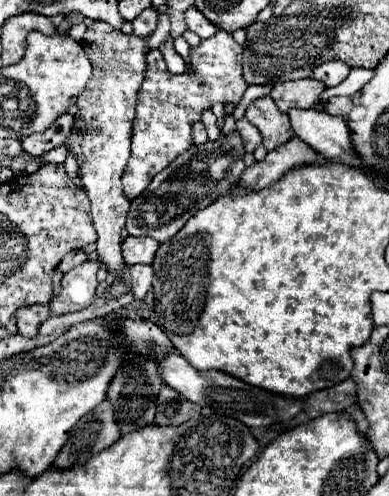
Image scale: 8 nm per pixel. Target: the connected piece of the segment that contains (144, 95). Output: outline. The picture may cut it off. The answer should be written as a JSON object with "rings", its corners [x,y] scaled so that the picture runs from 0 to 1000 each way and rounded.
{"rings":[[[558,67],[537,79],[519,79],[506,95],[491,95],[486,131],[491,143],[450,151],[429,139],[414,107],[388,99],[378,107],[373,163],[352,196],[352,232],[342,244],[342,308],[316,349],[321,397],[342,405],[388,369],[393,353],[419,345],[445,321],[455,321],[486,292],[496,292],[496,248],[517,240],[527,220],[553,208],[609,212],[625,196],[635,167],[620,151],[620,107],[625,95],[599,83],[589,67]]]}

